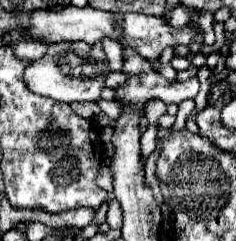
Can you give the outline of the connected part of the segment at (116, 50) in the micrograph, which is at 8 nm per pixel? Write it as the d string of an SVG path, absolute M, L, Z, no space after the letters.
M105 38L105 42L103 42L103 50L105 50L105 54L107 54L109 62L111 62L111 70L113 70L113 72L121 70L123 64L125 64L123 46L121 46L119 42L109 42L109 38Z

